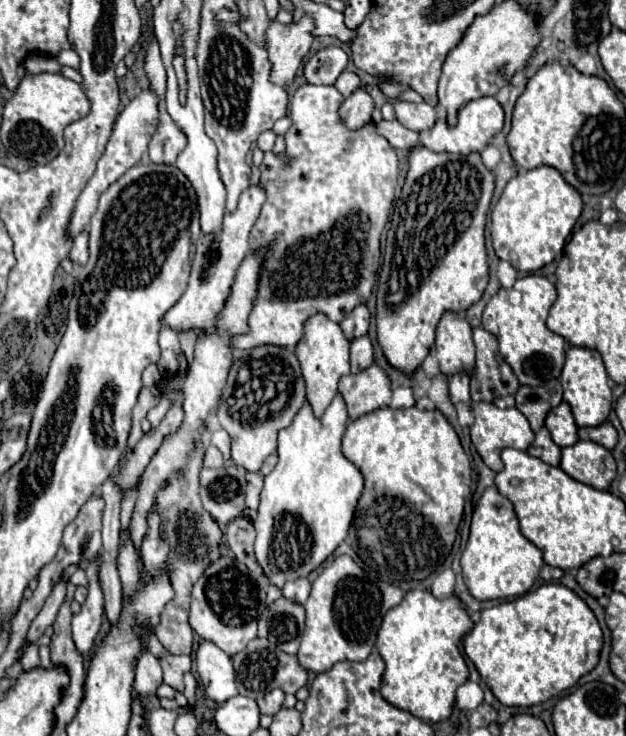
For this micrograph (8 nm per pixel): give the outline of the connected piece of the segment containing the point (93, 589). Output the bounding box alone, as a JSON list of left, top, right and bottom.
[73,560,103,656]

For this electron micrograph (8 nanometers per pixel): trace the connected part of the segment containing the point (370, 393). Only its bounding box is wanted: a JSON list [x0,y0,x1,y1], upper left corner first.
[339,362,393,418]

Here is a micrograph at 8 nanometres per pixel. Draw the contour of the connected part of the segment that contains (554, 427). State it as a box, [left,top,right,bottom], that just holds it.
[545,402,579,446]

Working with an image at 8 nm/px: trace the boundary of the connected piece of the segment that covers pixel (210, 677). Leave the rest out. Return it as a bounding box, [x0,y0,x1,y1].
[195,640,237,704]

